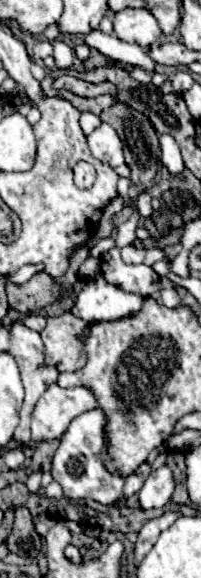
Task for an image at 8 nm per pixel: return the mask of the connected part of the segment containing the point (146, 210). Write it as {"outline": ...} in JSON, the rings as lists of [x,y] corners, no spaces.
{"outline":[[[146,191],[138,197],[138,213],[140,213],[142,217],[150,217],[150,215],[152,215],[154,209],[152,209],[152,203],[150,203],[150,201],[152,201],[152,195],[146,193]]]}

